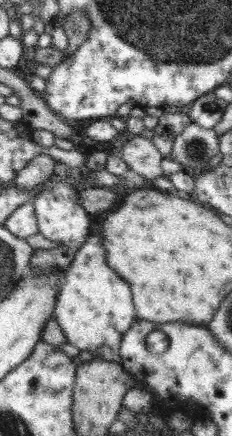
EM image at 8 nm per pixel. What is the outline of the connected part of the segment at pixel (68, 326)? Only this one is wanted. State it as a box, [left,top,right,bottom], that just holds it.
[52,234,137,363]

